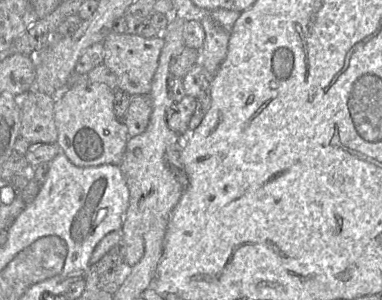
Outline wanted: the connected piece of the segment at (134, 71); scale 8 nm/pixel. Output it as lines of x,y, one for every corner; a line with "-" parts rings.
111,32
103,41
103,63
115,74
118,90
129,95
150,94
153,76
159,64
159,57
164,46
163,33
152,38
136,34

